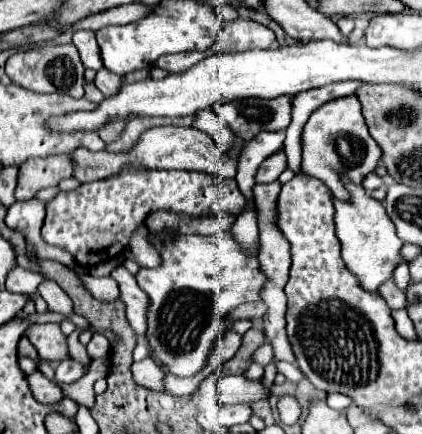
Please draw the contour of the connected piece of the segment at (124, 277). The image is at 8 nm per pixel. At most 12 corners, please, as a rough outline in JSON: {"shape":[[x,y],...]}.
{"shape":[[126,267],[112,271],[126,303],[126,317],[146,339],[148,295]]}

